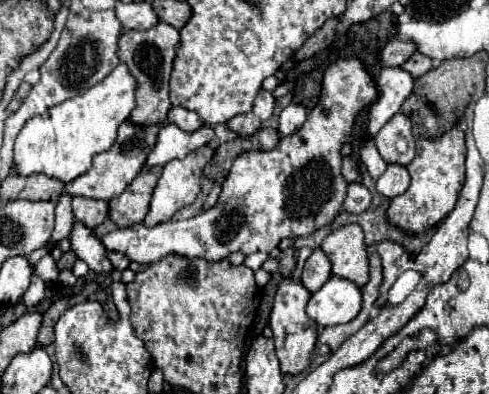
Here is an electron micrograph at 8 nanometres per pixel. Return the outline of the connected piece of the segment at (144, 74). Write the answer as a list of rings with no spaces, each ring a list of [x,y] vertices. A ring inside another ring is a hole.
[[[159,23],[147,31],[127,31],[119,39],[119,59],[127,63],[131,75],[137,79],[137,107],[131,111],[131,121],[137,125],[161,123],[167,119],[171,109],[169,101],[169,75],[175,59],[175,49],[179,45],[179,31],[169,23]]]

